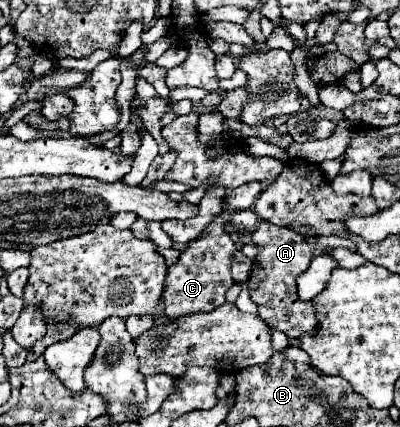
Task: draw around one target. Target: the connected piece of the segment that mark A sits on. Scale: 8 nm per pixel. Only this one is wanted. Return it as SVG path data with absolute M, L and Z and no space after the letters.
M262 222L258 230L252 232L252 242L258 246L258 256L250 272L248 288L254 304L258 306L258 316L274 330L284 332L288 338L300 338L304 332L314 334L318 320L314 316L312 302L300 302L296 294L296 278L306 270L312 260L312 248L306 238L290 228L278 228L270 222Z

